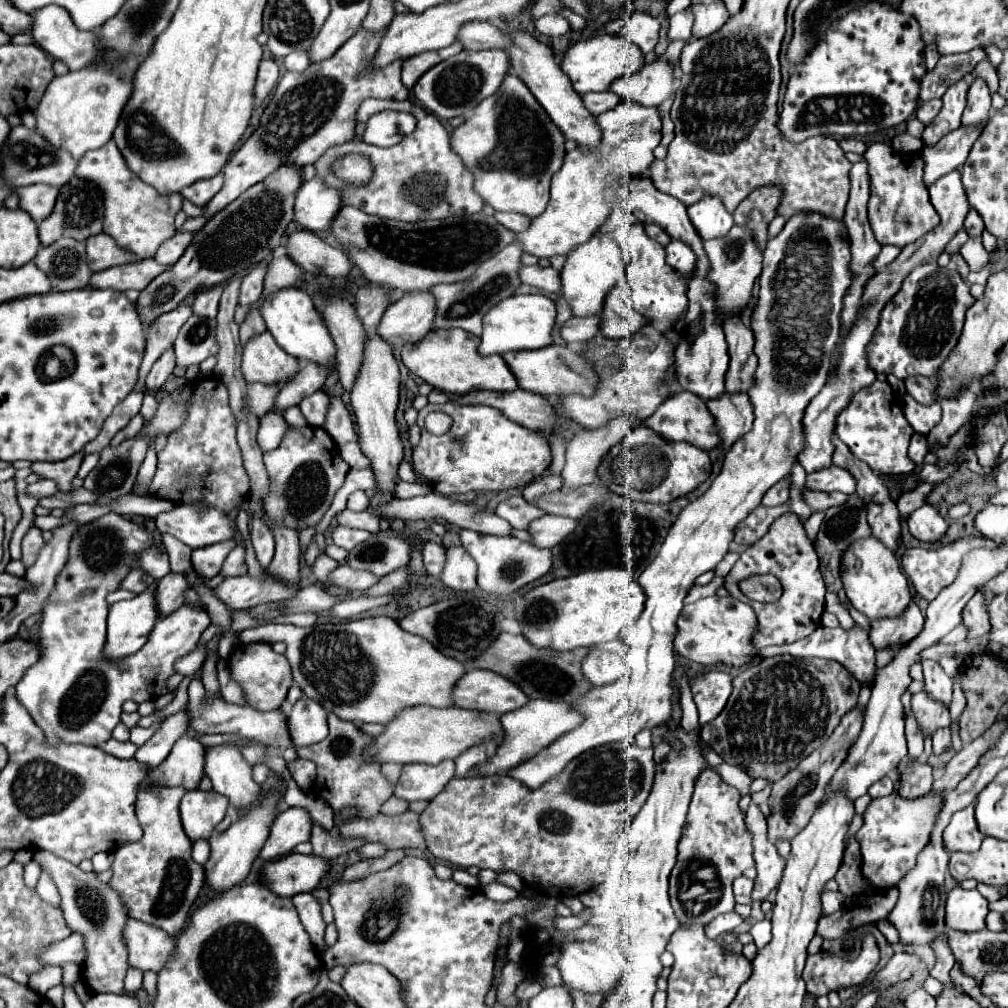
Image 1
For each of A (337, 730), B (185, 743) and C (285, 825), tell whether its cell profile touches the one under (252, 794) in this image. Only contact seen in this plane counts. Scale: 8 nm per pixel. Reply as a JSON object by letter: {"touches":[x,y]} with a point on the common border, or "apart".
{"A":"apart","B":{"touches":[204,763]},"C":"apart"}

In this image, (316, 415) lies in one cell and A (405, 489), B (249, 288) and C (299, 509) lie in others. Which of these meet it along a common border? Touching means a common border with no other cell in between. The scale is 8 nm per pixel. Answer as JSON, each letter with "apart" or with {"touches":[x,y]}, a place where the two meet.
{"A":"apart","B":"apart","C":{"touches":[316,427]}}

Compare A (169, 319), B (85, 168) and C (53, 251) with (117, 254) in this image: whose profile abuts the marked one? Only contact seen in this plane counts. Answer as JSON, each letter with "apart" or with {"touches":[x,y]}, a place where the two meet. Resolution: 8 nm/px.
{"A":"apart","B":{"touches":[119,246]},"C":{"touches":[86,258]}}

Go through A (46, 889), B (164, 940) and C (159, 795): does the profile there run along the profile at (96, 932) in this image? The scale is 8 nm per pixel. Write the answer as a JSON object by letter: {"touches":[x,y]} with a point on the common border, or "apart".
{"A":{"touches":[54,884]},"B":{"touches":[125,943]},"C":{"touches":[121,898]}}

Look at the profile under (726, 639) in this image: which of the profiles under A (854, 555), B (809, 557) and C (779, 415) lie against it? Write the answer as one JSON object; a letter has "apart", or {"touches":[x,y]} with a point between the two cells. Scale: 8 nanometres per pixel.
{"A":"apart","B":{"touches":[755,615]},"C":{"touches":[676,627]}}

